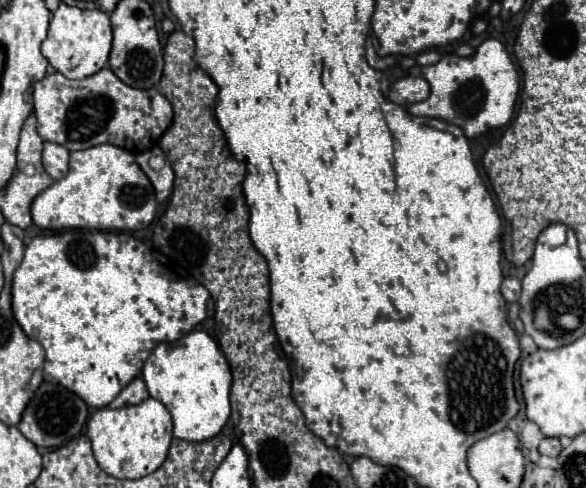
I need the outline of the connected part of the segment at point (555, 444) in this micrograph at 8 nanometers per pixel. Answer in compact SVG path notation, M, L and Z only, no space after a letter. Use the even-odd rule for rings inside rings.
M544 438L540 442L540 454L544 454L544 456L558 456L560 452L562 452L562 446L560 446L558 438Z

